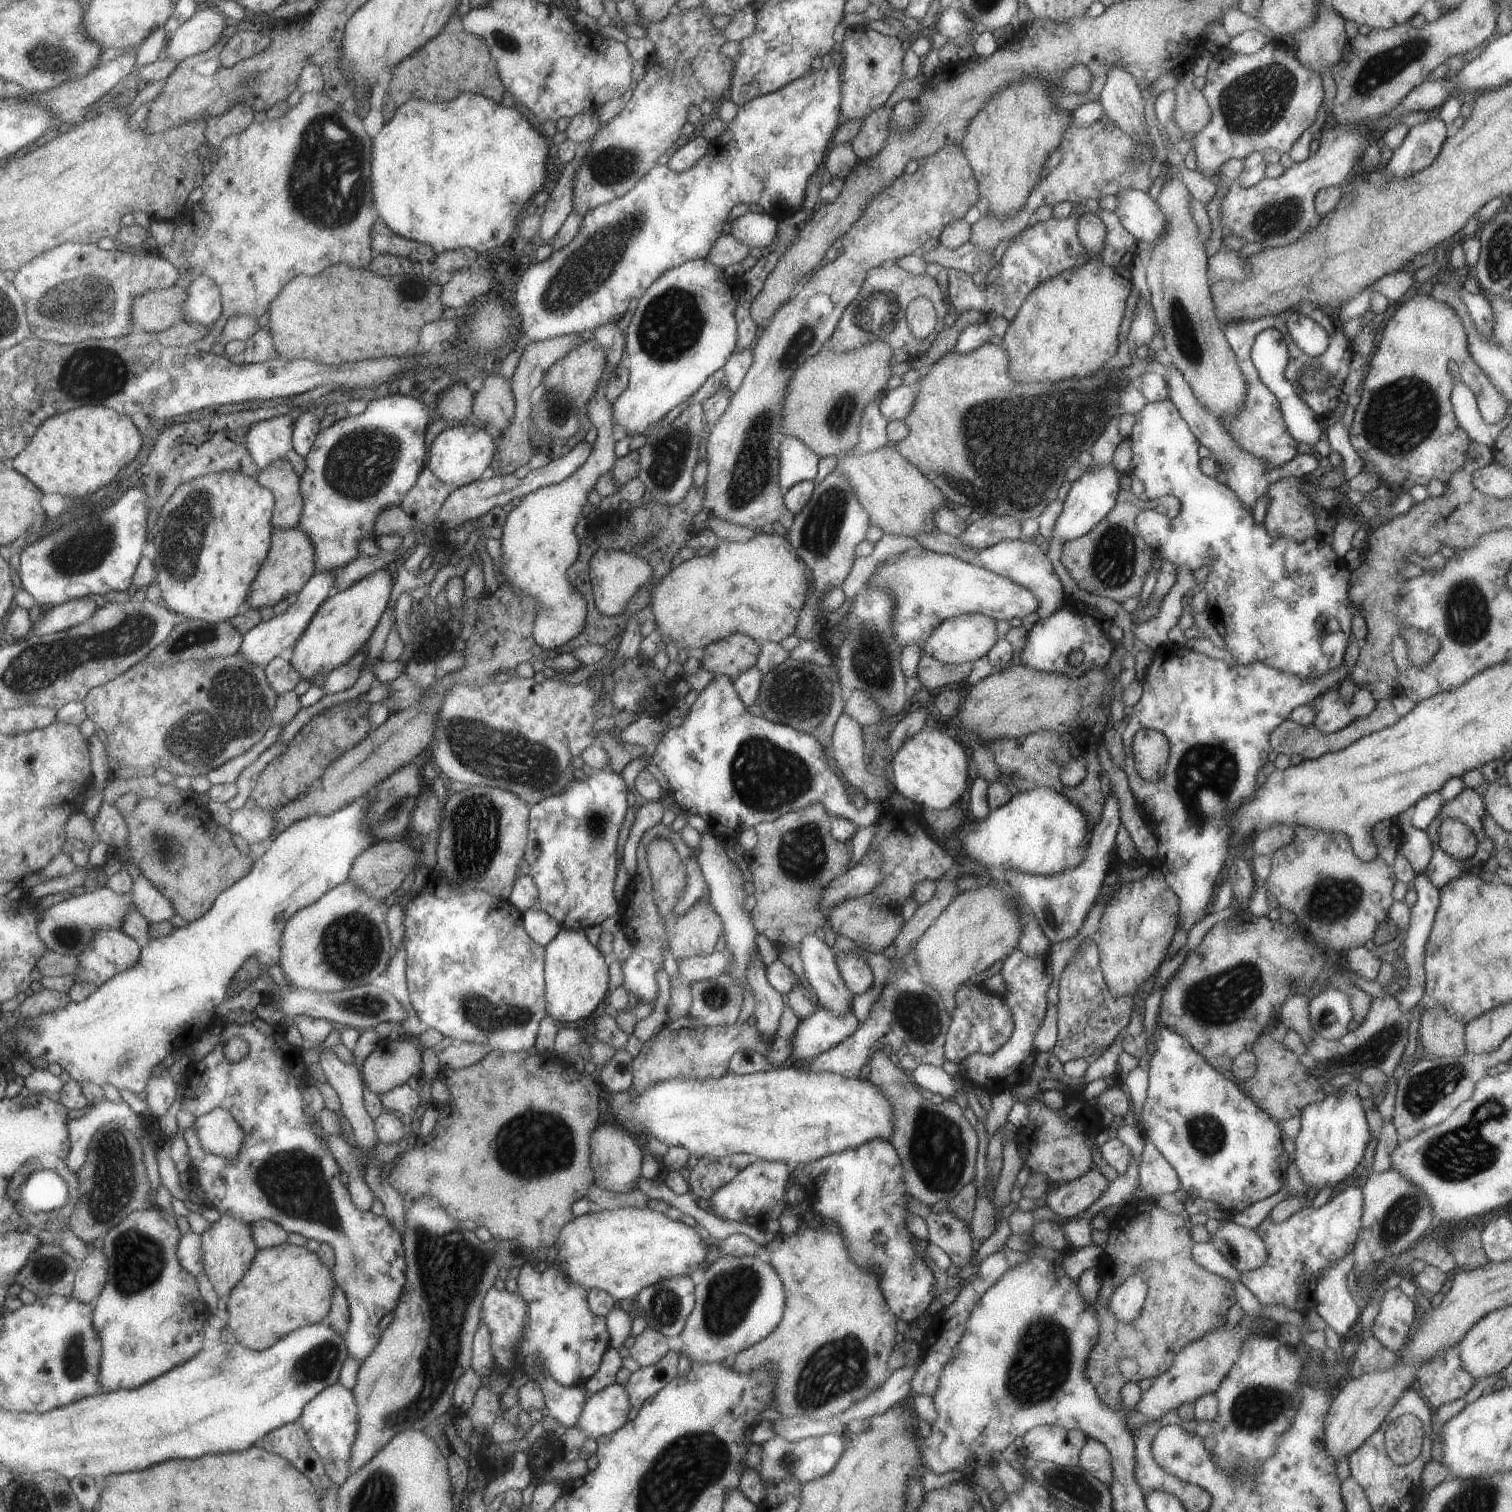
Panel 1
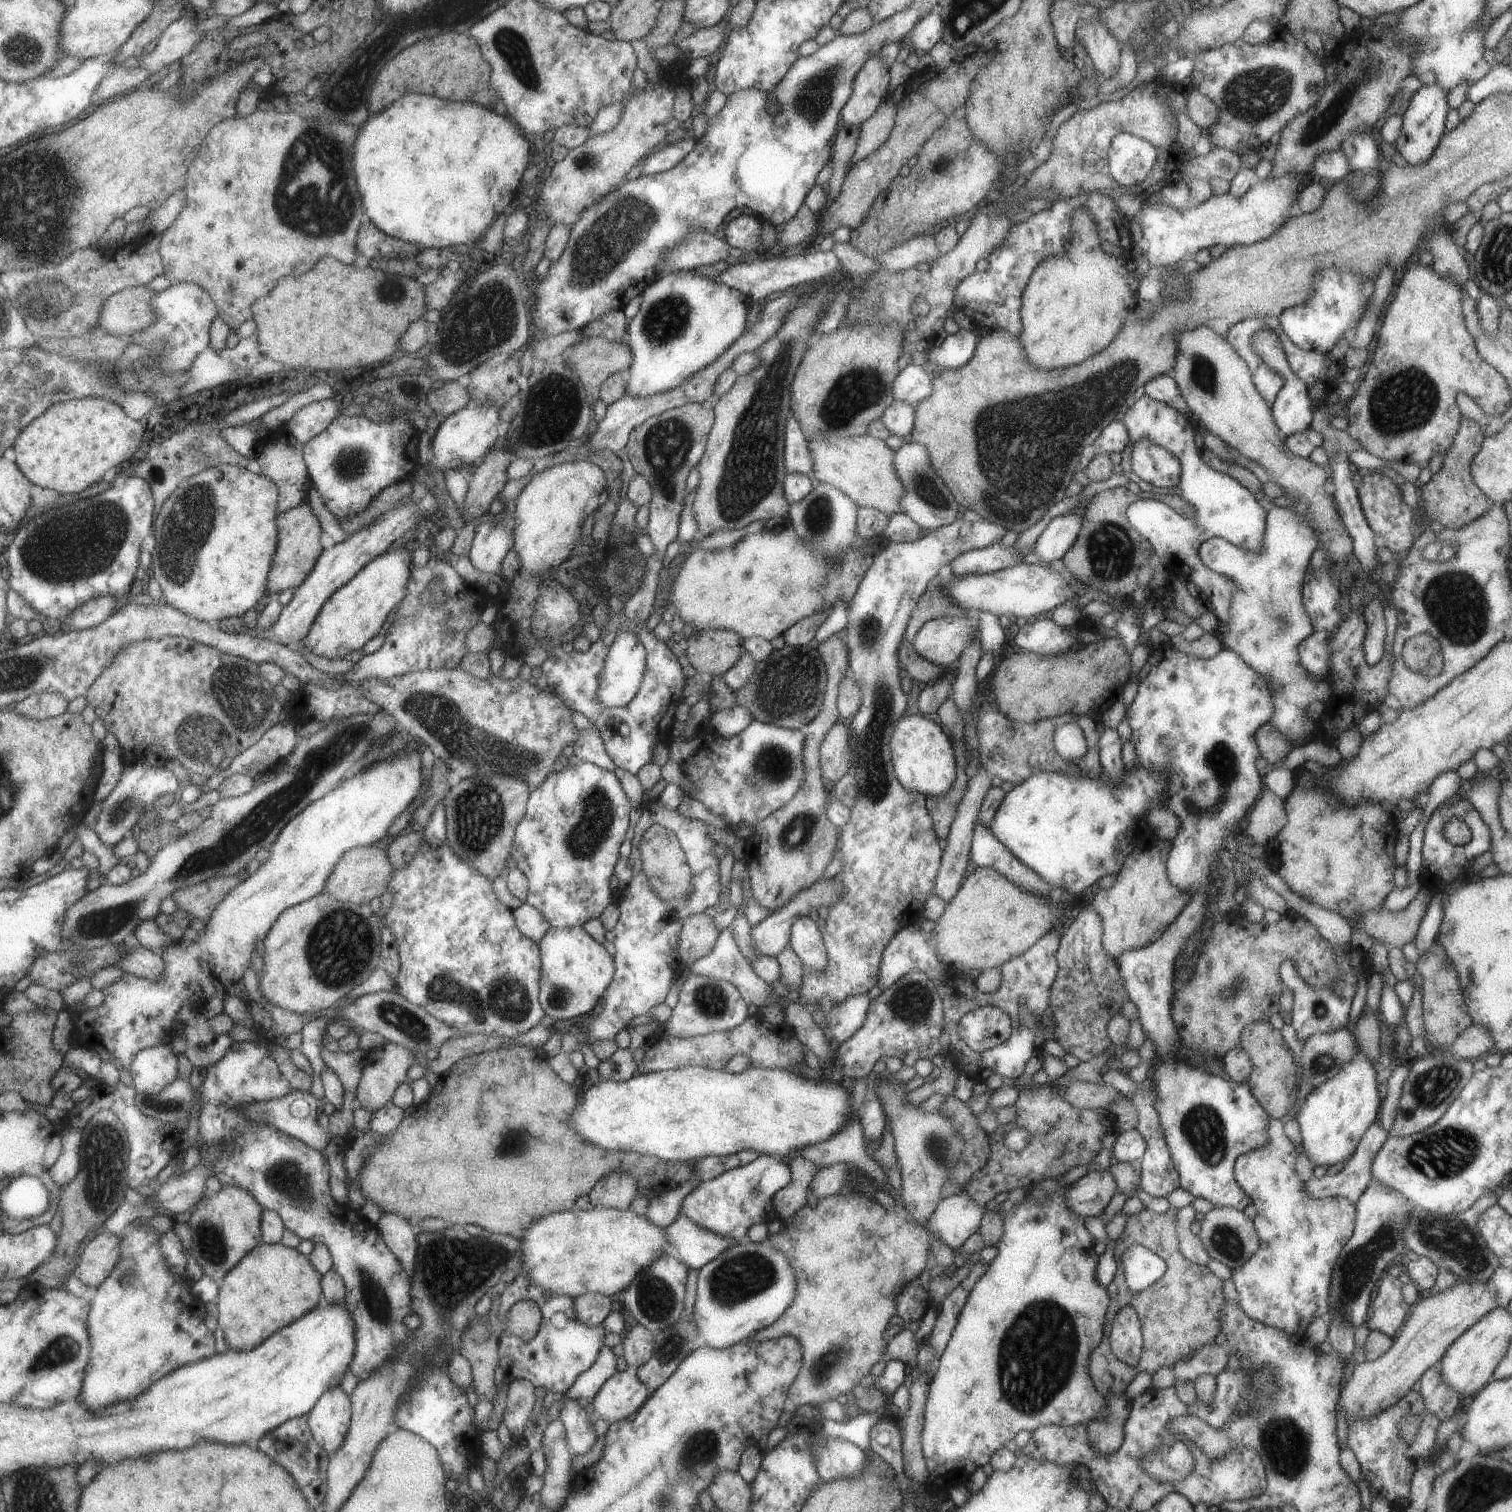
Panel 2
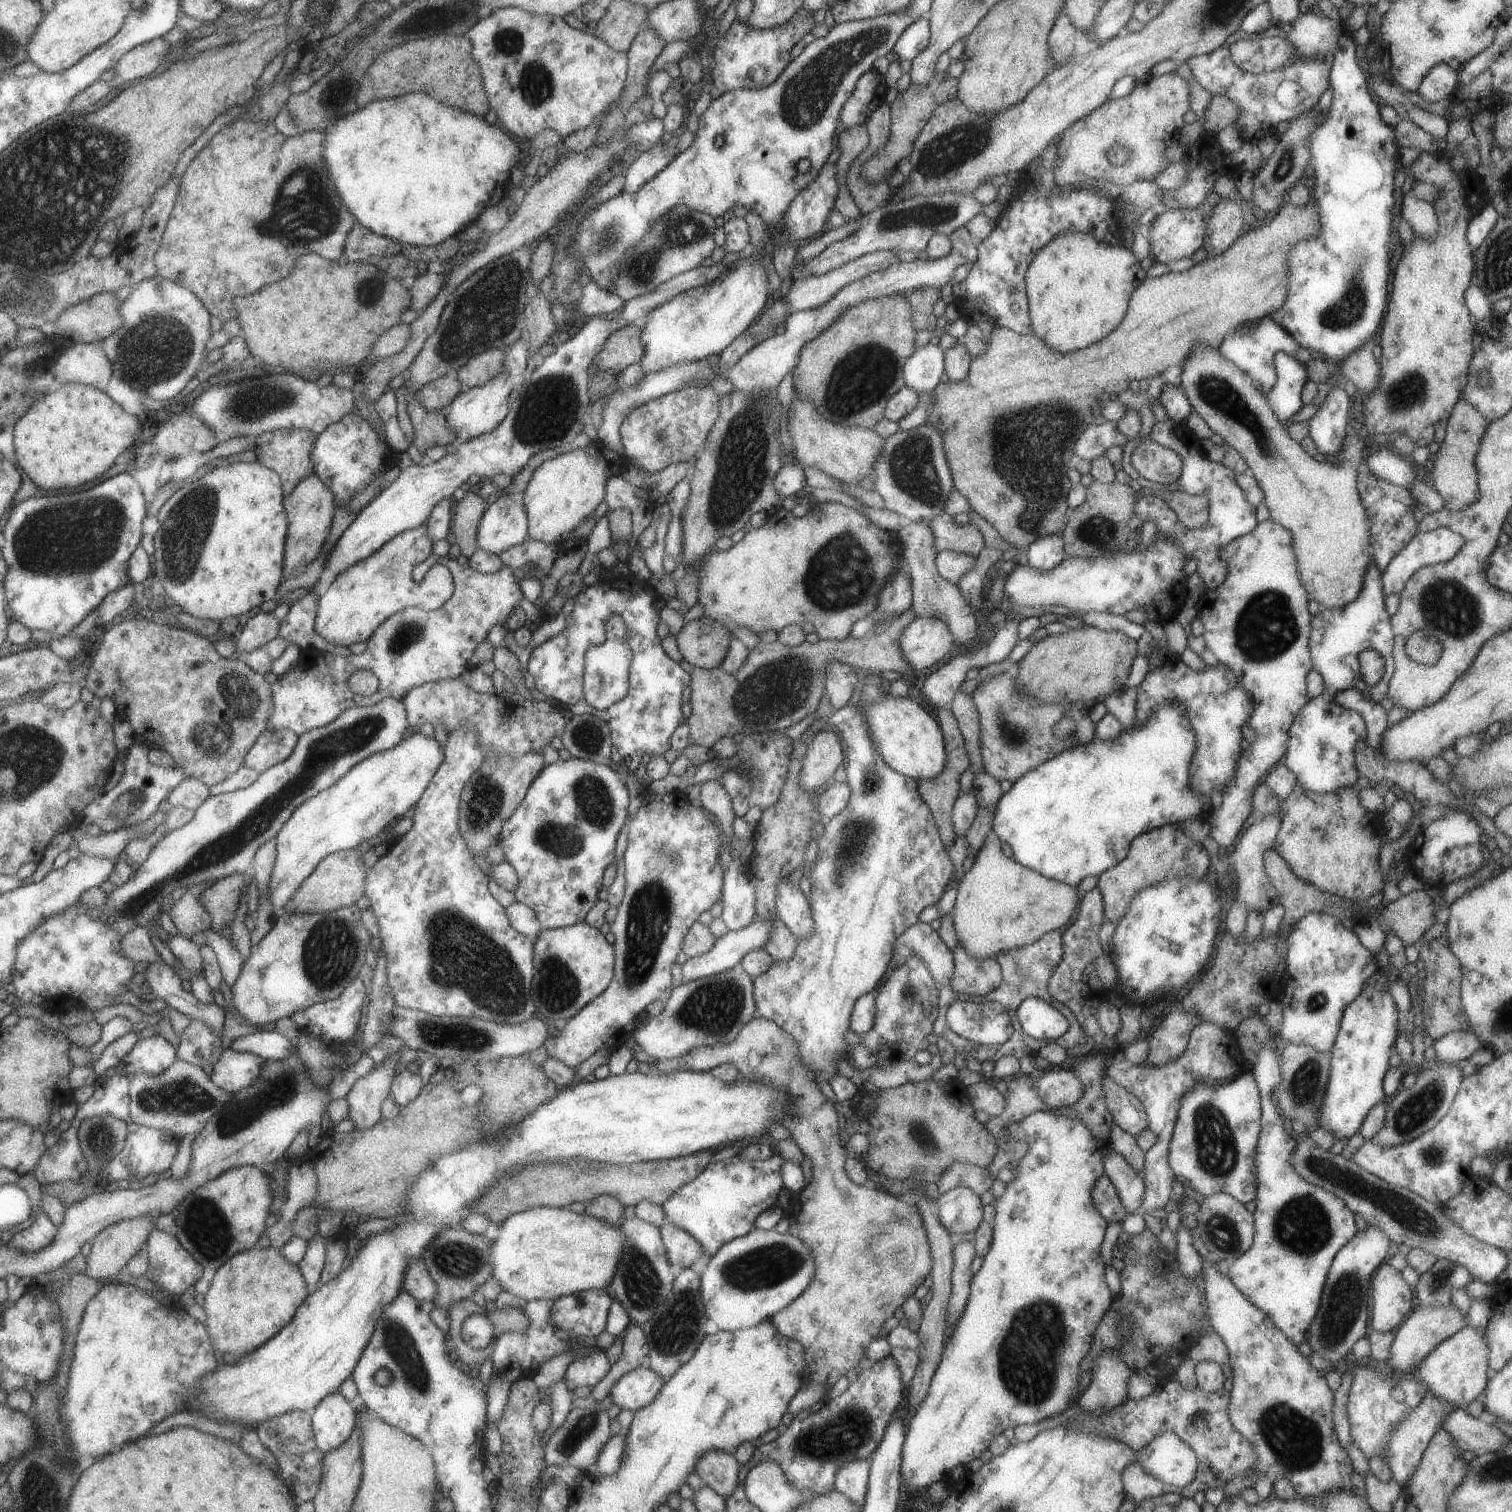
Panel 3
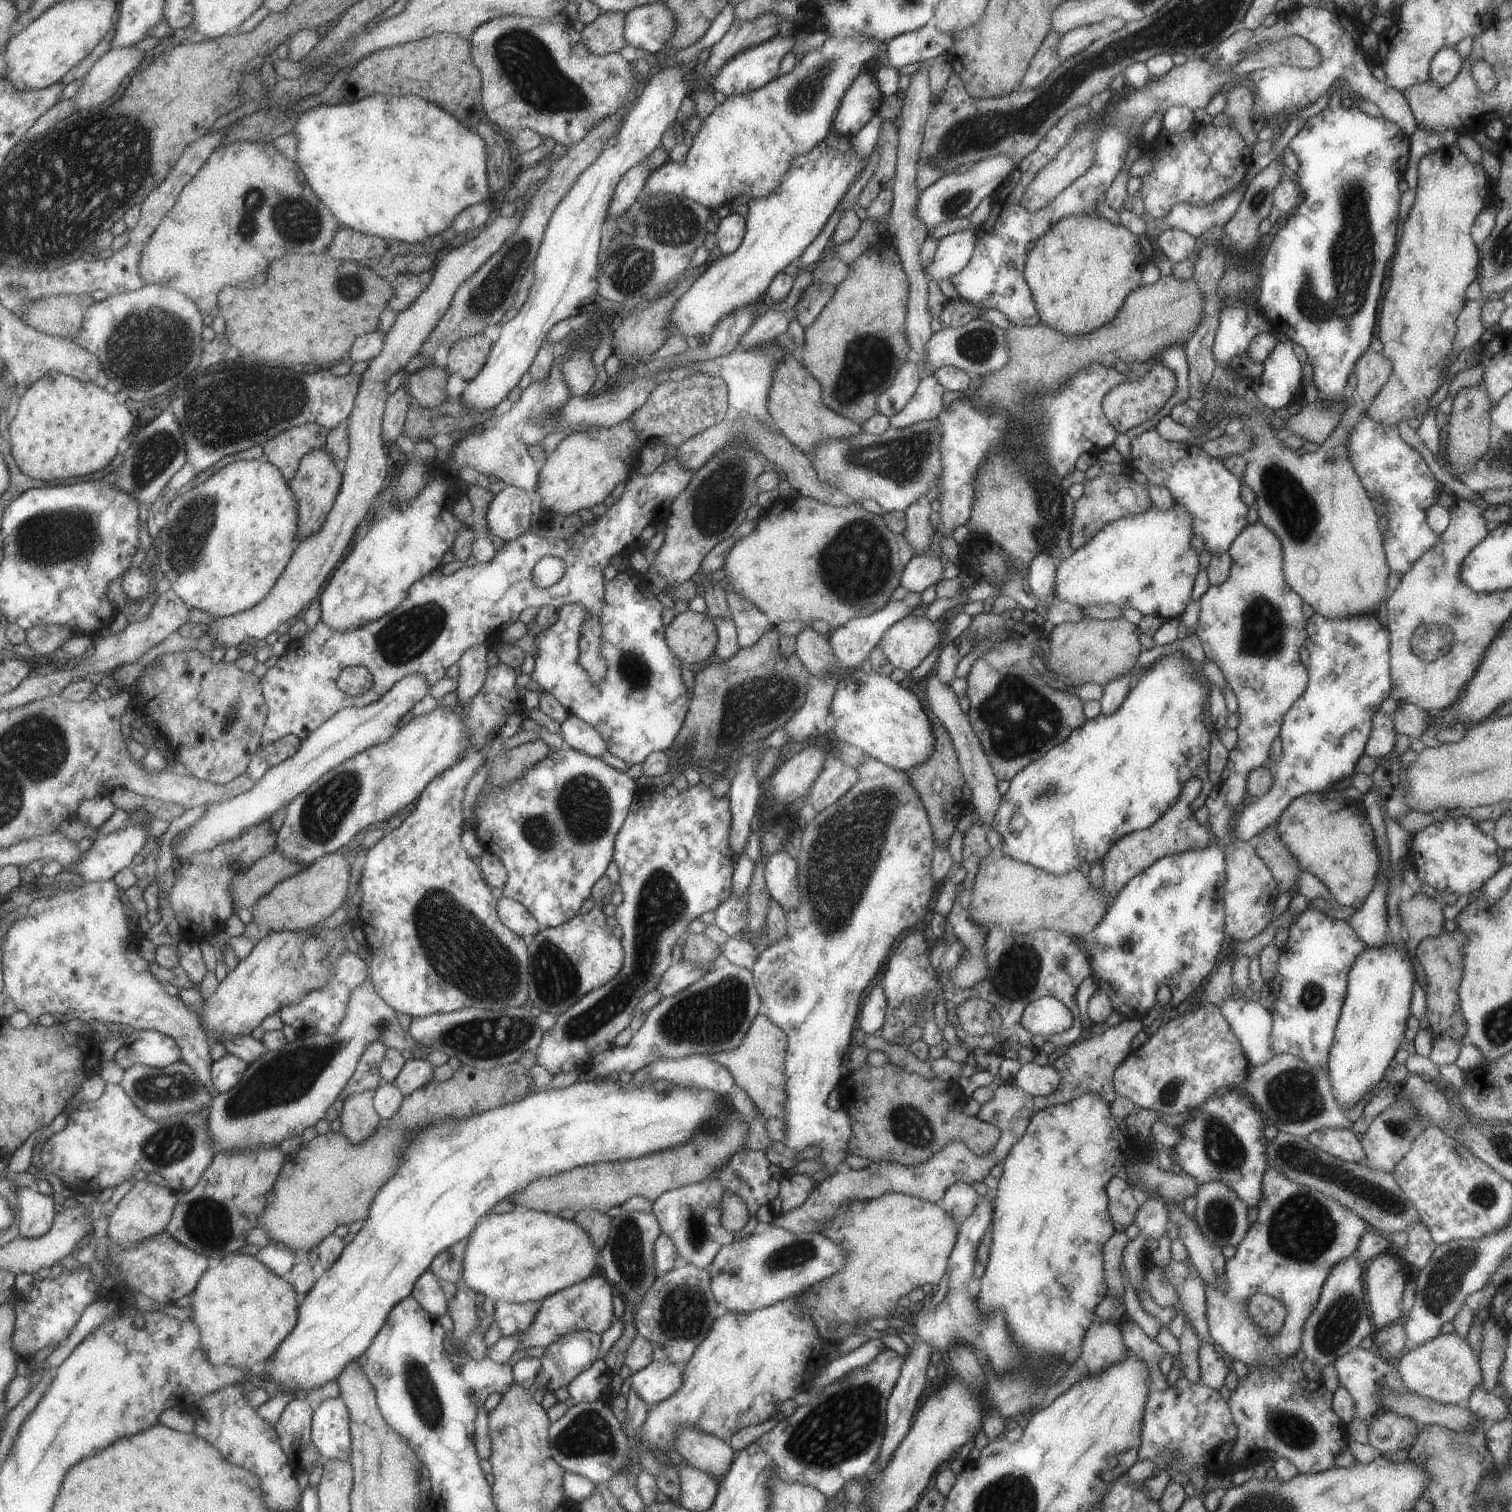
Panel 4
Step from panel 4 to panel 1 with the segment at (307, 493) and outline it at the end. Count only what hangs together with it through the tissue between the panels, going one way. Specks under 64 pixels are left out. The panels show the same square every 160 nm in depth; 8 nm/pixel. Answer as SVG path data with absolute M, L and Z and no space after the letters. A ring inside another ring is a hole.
M298 526L292 529L272 529L268 553L257 574L253 577L251 590L245 600L245 607L251 609L272 607L287 598L289 594L297 594L301 591L313 573L313 549L308 536L305 536Z

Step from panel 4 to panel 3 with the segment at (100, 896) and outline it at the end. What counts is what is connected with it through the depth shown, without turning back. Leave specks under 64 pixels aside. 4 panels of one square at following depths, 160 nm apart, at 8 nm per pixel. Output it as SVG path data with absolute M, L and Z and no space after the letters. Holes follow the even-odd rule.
M80 901L78 904L69 906L65 912L59 912L47 918L33 934L29 934L17 946L12 984L21 1003L39 1006L56 1015L74 1009L89 1009L94 1012L105 1006L114 1006L114 1001L122 992L132 992L127 988L127 984L136 974L137 962L123 956L125 936L121 936L121 932L109 926L105 912L101 912L102 908L89 905Z

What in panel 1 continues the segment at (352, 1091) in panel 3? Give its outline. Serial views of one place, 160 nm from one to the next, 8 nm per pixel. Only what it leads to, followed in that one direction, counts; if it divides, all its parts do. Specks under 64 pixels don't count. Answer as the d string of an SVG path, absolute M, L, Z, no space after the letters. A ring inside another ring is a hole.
M379 1039L375 1048L362 1062L365 1086L374 1094L387 1092L405 1084L410 1077L421 1079L423 1048L405 1039Z

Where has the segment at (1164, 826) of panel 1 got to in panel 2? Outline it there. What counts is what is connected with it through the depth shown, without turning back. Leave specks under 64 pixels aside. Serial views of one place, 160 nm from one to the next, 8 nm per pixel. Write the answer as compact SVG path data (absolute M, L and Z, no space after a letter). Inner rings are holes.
M1153 644L1145 664L1137 674L1137 683L1134 699L1126 706L1125 713L1125 720L1131 729L1129 740L1135 749L1136 764L1166 777L1167 786L1160 794L1160 804L1175 814L1180 824L1177 836L1169 844L1165 859L1166 875L1175 888L1189 895L1189 900L1177 918L1154 941L1143 948L1121 953L1115 964L1128 998L1138 1010L1144 1035L1154 1048L1152 1105L1173 1166L1179 1175L1180 1187L1195 1198L1205 1198L1213 1207L1231 1207L1242 1211L1251 1202L1249 1195L1235 1182L1234 1164L1240 1154L1268 1143L1270 1116L1255 1100L1247 1083L1223 1080L1176 1057L1179 1055L1180 1036L1170 1013L1173 991L1171 981L1176 959L1209 916L1209 879L1211 870L1215 870L1219 862L1219 850L1226 848L1228 837L1237 834L1239 822L1246 818L1263 788L1262 772L1255 768L1259 749L1254 734L1262 724L1270 722L1273 714L1270 686L1265 677L1258 675L1240 656L1227 648L1222 648L1211 658L1202 659L1161 644Z

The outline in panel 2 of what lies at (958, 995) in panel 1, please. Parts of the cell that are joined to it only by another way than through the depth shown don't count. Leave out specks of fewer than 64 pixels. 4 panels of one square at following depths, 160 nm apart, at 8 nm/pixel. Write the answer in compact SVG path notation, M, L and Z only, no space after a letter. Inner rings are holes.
M983 1005L966 1012L958 1022L957 1034L975 1052L1003 1044L1011 1034L1010 1018L1000 1008Z

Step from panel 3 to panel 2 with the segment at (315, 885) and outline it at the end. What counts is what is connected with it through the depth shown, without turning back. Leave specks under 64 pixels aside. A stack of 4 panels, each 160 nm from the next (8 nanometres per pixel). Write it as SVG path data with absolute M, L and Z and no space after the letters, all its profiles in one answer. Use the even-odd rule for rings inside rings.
M375 845L358 846L340 855L338 863L333 867L324 890L335 900L349 901L352 903L368 903L371 898L379 897L388 886L388 878L394 871L387 859L386 850Z

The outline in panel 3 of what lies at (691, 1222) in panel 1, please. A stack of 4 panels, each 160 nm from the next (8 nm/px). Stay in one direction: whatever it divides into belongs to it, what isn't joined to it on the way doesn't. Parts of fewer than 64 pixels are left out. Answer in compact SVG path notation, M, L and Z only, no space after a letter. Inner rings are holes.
M669 1221L660 1227L660 1236L665 1249L667 1262L681 1269L689 1268L701 1254L701 1246L685 1230L677 1228Z

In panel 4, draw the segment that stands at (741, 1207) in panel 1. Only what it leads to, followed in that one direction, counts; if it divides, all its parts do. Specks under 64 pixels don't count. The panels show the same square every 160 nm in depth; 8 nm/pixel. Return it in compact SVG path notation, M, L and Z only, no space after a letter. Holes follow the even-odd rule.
M745 1148L741 1152L735 1152L721 1170L711 1172L711 1176L707 1176L705 1180L663 1192L652 1203L651 1213L657 1220L660 1234L665 1234L671 1240L679 1259L677 1265L687 1264L706 1269L721 1246L727 1246L758 1231L761 1226L756 1220L757 1208L774 1200L779 1180L784 1175L782 1169L767 1160L763 1151ZM725 1192L740 1194L747 1206L748 1222L737 1232L727 1232L721 1226L719 1200Z

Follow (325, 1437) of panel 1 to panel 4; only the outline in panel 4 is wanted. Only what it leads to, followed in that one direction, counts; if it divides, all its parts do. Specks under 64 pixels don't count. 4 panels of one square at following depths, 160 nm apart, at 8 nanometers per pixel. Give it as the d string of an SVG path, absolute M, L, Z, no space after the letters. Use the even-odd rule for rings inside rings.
M341 1398L323 1400L312 1410L310 1440L323 1460L349 1460L349 1414Z

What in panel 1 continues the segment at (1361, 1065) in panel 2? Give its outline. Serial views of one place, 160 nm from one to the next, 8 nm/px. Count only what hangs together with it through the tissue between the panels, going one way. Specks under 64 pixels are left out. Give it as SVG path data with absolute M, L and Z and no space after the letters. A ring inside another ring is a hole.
M1354 1085L1342 1087L1345 1093L1340 1097L1326 1095L1322 1101L1308 1104L1299 1116L1300 1129L1292 1140L1292 1162L1307 1188L1319 1191L1328 1186L1332 1190L1336 1184L1354 1174L1362 1159L1370 1138L1364 1113L1367 1106L1357 1097Z

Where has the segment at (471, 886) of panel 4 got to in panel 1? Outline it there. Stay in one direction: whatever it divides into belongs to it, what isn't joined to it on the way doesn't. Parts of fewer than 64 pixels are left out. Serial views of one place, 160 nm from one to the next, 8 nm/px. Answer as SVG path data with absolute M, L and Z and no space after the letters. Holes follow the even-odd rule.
M432 872L422 892L405 905L404 909L404 937L402 945L406 952L406 989L411 1006L418 1016L423 1029L433 1028L444 1037L453 1040L475 1043L503 1052L519 1052L532 1049L536 1041L538 1022L546 1013L544 1001L544 948L539 946L522 927L521 912L518 911L508 900L501 900L491 896L488 892L472 890L471 892L457 891L451 887L444 877L439 877Z

